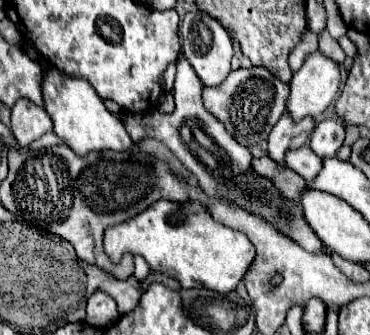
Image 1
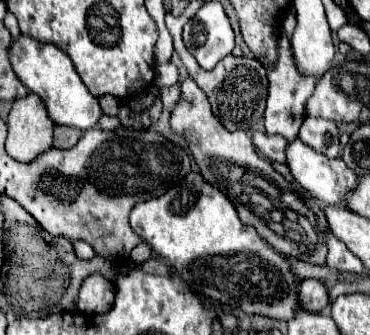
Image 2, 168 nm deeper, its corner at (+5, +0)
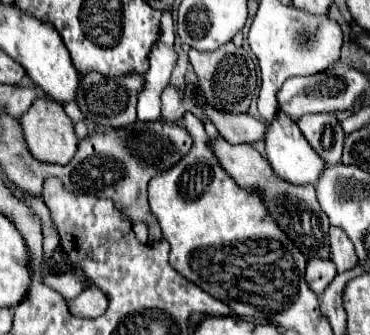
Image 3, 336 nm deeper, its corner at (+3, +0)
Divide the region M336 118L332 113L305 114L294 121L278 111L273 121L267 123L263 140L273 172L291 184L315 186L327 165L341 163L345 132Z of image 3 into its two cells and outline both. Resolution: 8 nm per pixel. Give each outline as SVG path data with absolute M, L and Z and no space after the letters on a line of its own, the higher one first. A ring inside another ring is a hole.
M278 111L277 116L273 117L273 121L267 123L263 141L273 172L276 172L280 179L287 180L291 184L315 186L321 173L324 173L327 168L327 163L321 159L320 155L317 155L317 152L313 151L310 143L304 139L296 121L291 120L284 112Z
M332 113L305 114L296 121L304 139L327 165L341 163L345 132Z

